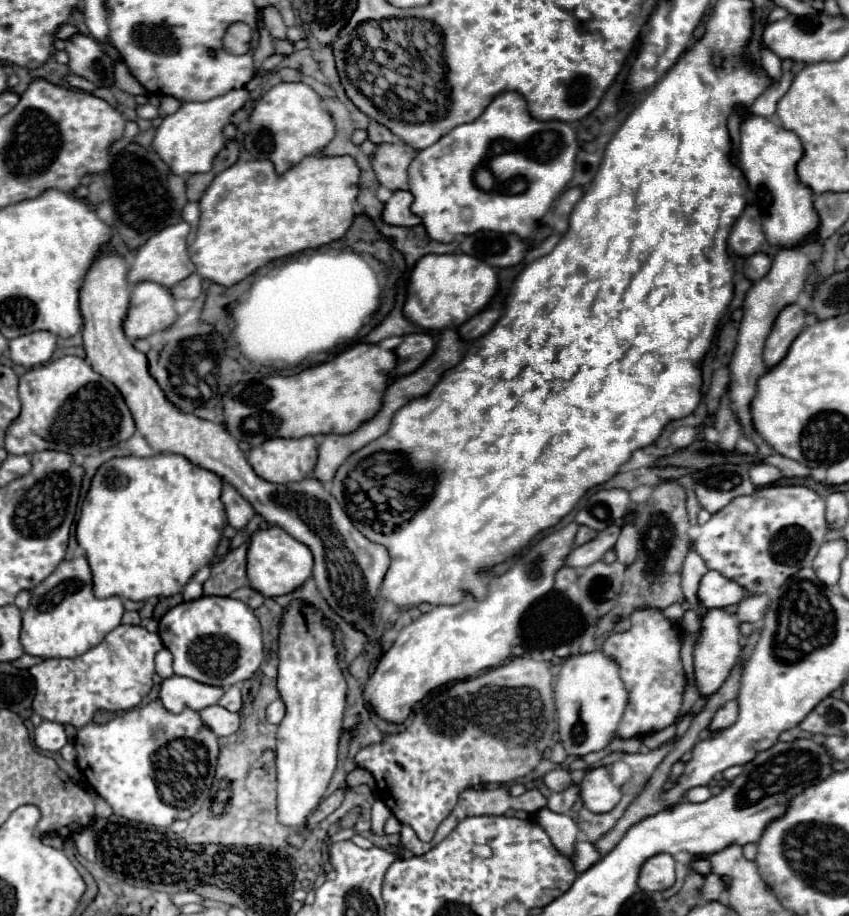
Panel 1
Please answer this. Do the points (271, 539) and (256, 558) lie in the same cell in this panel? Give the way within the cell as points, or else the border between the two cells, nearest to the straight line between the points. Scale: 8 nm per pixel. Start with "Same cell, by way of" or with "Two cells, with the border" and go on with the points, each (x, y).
Same cell, by way of (255, 548)

